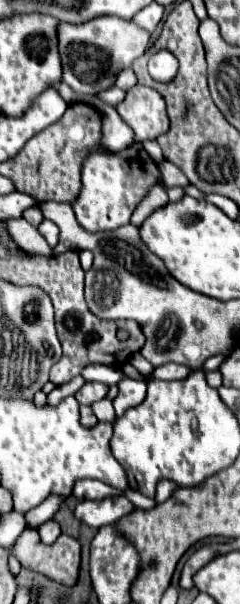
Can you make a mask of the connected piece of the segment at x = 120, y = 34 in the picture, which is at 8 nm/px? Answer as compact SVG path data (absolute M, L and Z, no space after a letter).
M96 17L82 25L58 23L58 51L62 59L62 81L78 95L94 95L114 85L116 75L128 69L136 57L146 51L150 35L132 21L116 17Z

